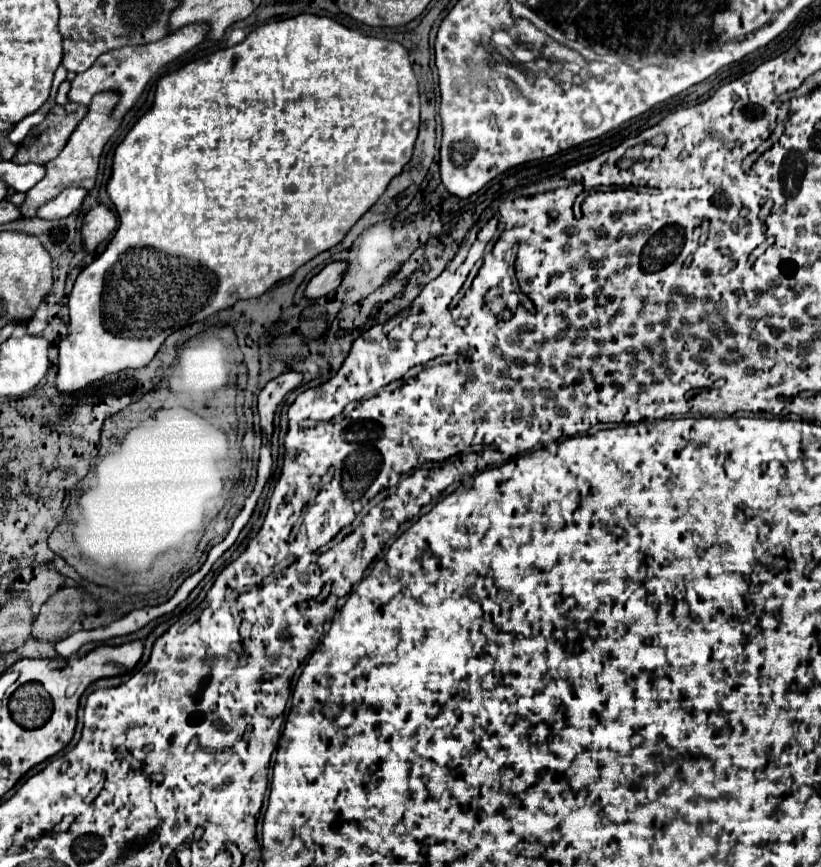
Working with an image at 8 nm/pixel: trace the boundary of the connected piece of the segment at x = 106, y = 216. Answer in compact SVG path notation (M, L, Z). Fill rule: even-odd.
M98 205L86 213L84 225L82 225L82 237L88 253L94 253L96 247L114 233L114 229L118 227L118 219L116 223L114 219L116 219L114 213L104 205Z

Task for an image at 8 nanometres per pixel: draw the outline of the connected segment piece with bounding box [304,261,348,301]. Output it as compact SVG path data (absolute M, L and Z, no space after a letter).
M332 261L332 263L328 263L318 275L314 275L310 279L310 283L308 283L306 291L304 291L306 299L314 301L314 299L320 299L320 297L332 293L340 285L342 275L346 273L346 269L348 269L348 265L344 261Z

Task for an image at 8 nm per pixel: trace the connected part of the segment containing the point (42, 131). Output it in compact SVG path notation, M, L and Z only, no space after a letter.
M80 103L56 105L48 113L48 117L26 135L26 139L18 147L14 161L40 165L52 161L60 153L60 149L64 149L72 131L84 119L86 113L88 107Z

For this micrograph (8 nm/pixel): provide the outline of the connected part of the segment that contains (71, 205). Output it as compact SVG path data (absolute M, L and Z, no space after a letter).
M72 187L72 189L64 189L58 197L50 199L46 205L42 205L36 215L40 219L56 219L56 217L68 217L70 213L78 211L84 197L86 197L86 189L80 187Z

